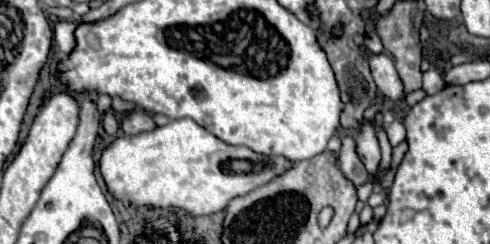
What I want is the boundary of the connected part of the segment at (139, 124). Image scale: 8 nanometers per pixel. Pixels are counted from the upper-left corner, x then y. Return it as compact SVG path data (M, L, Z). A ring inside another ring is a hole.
M134 110L130 112L124 120L122 120L122 130L124 134L138 134L138 132L144 132L144 130L152 130L154 128L154 122L150 118L148 112L142 112L142 110Z

